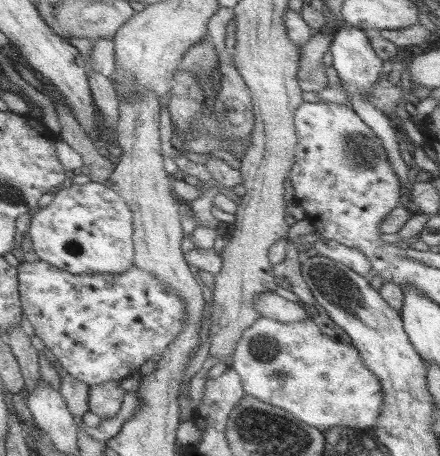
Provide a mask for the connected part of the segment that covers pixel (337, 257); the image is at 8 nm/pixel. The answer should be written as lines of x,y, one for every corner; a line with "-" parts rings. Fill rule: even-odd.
321,237
319,240
313,242
312,246
321,256
343,264
358,275
369,279
369,260
361,252
353,248
348,248
334,240
327,240

